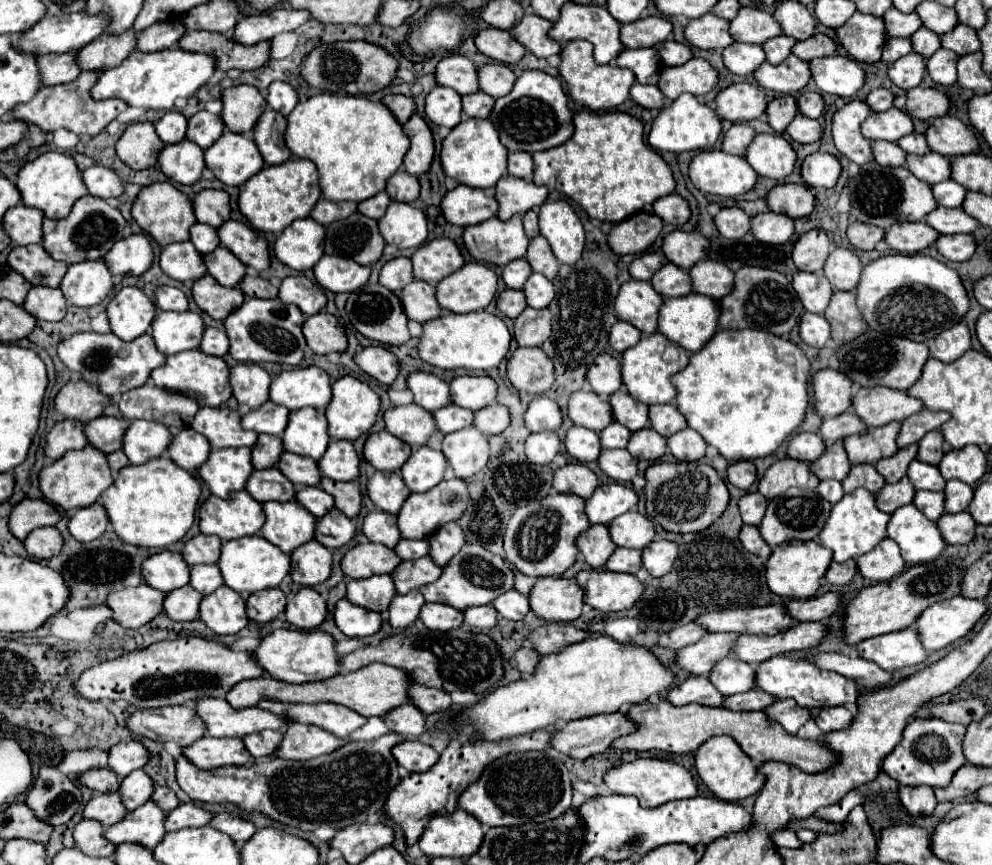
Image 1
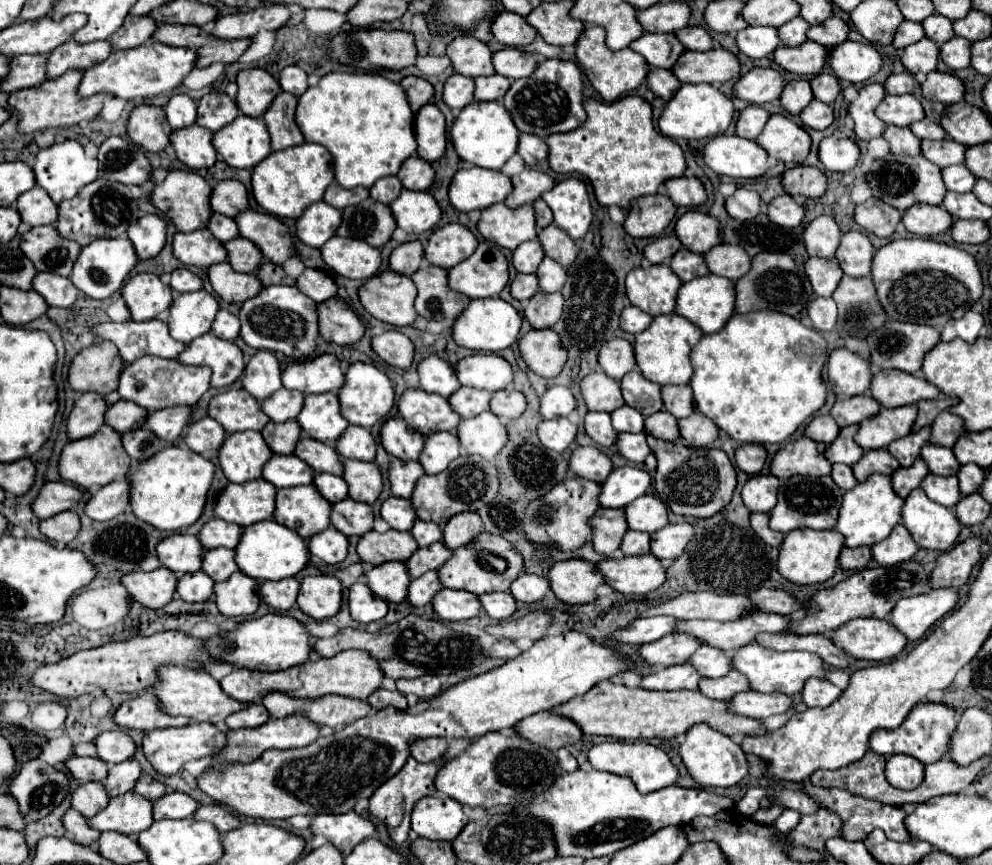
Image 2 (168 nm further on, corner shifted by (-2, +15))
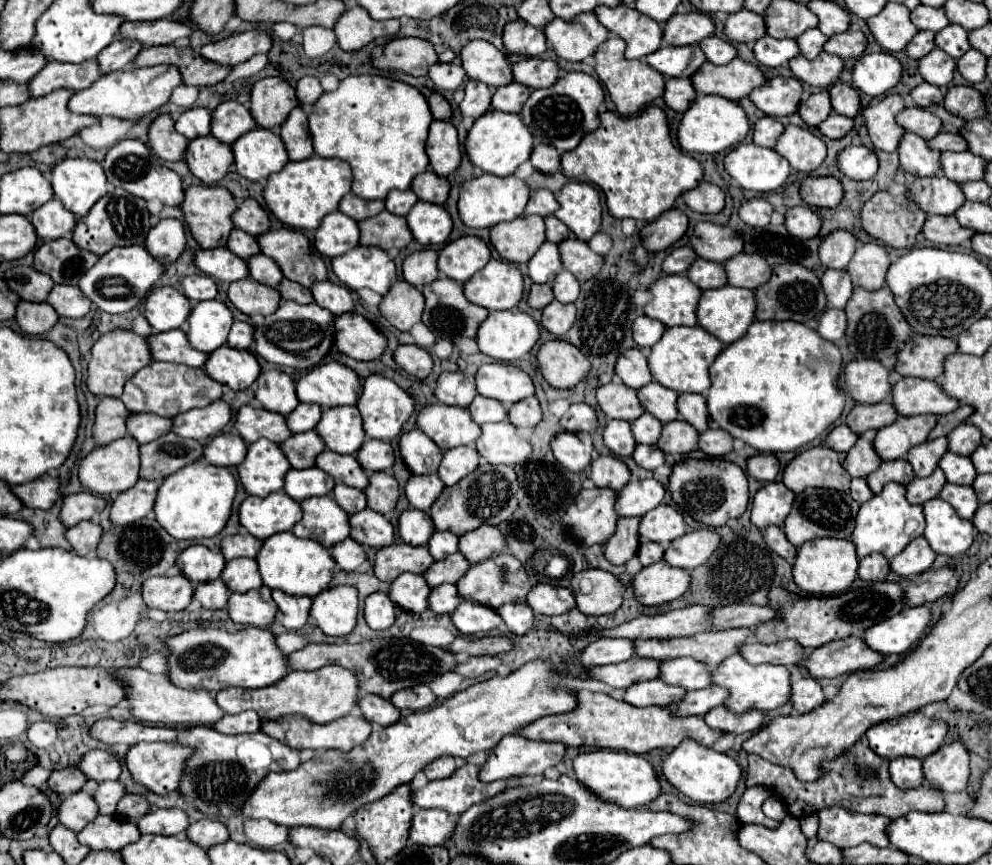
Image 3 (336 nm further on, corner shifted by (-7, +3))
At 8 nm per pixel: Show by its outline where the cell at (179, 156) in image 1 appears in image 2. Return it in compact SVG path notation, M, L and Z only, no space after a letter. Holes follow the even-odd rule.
M196 123L184 129L172 131L170 143L176 151L178 161L182 161L186 167L194 171L208 169L216 163L216 149L212 147L212 131Z

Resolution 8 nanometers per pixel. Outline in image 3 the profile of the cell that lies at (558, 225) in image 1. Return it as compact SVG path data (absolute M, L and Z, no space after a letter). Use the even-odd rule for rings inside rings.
M571 181L559 193L559 211L555 217L561 219L581 241L589 241L601 227L601 199L599 191L589 183Z

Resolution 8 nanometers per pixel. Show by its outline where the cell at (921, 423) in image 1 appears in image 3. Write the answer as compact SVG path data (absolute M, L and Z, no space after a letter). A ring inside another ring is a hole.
M961 405L961 407L955 409L953 413L941 415L939 421L937 421L937 425L935 425L935 429L929 433L929 437L931 437L931 439L937 439L937 437L941 437L941 435L951 433L951 431L953 431L957 425L961 425L973 411L975 411L975 409L973 409L971 405Z

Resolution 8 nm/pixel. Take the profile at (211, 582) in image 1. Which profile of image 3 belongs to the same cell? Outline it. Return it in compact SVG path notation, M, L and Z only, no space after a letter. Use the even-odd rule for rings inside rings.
M233 559L227 561L221 579L229 585L231 591L247 593L249 589L261 587L261 575L257 573L257 561L255 559Z

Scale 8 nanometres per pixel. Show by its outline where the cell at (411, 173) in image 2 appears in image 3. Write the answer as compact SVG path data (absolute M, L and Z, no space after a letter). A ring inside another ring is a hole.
M425 171L421 175L417 175L411 183L411 191L421 199L421 201L427 201L427 203L439 203L443 205L449 197L449 191L451 191L451 185L445 177L433 173L433 171Z

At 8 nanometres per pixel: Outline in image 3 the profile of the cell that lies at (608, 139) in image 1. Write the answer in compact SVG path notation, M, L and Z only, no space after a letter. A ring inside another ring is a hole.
M647 107L645 111L631 115L631 117L621 117L617 113L605 111L601 113L601 125L595 133L591 133L591 137L587 135L577 149L567 151L561 159L561 169L563 175L567 177L577 177L577 179L585 179L589 183L599 185L605 191L607 197L607 207L609 213L615 219L637 219L637 221L655 221L661 213L665 213L667 209L673 207L675 199L697 187L699 181L703 179L703 165L691 157L691 155L683 155L681 149L677 149L671 141L669 135L669 125L667 125L667 117L659 107Z

